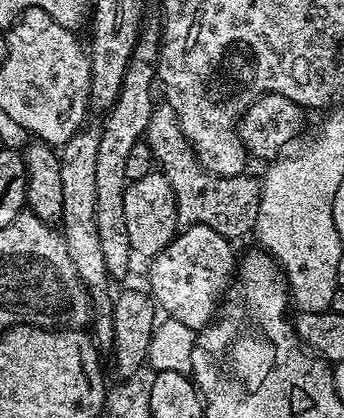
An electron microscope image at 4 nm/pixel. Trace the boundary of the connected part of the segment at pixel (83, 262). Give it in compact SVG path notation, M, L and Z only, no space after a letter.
M85 125L70 137L59 148L60 168L62 169L62 217L59 226L66 241L66 253L70 253L70 261L74 261L74 269L78 269L78 277L84 282L88 295L92 298L92 314L94 316L94 339L101 348L112 346L114 337L114 321L112 320L113 296L108 296L110 276L106 269L106 261L102 258L102 243L98 241L98 225L94 217L94 188L96 188L96 158L98 157L98 141L100 127Z

